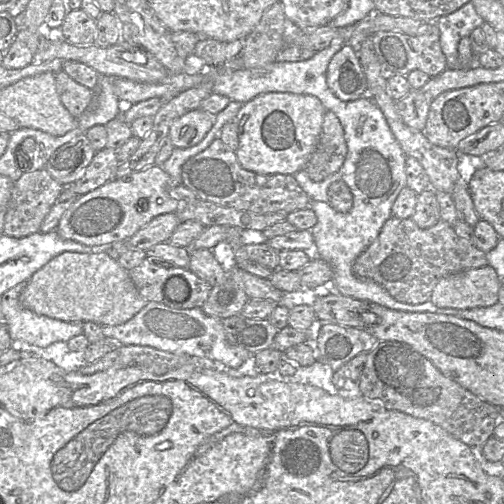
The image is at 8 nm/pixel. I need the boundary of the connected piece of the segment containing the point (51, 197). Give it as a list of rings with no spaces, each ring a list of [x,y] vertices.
[[[45,168],[36,171],[25,171],[14,182],[5,214],[3,234],[13,238],[23,238],[40,232],[40,226],[49,214],[63,188],[64,186],[52,178]]]

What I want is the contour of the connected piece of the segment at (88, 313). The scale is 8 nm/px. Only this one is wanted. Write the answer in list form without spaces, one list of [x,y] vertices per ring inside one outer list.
[[[63,252],[36,271],[19,296],[22,307],[64,322],[91,321],[101,326],[121,325],[148,301],[138,292],[128,270],[106,252]]]

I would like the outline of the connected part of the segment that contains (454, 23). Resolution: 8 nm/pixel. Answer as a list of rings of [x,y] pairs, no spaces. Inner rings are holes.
[[[471,1],[435,21],[440,32],[440,46],[446,57],[447,69],[460,69],[458,43],[464,36],[469,36],[475,28],[480,27],[483,22]]]

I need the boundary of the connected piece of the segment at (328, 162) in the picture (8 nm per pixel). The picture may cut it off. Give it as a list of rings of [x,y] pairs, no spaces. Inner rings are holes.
[[[325,111],[318,144],[304,170],[312,181],[322,181],[341,168],[346,154],[343,127],[332,111]]]

